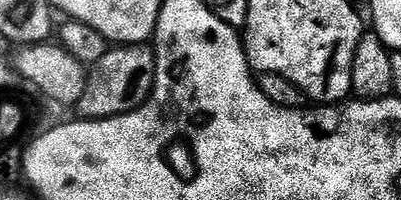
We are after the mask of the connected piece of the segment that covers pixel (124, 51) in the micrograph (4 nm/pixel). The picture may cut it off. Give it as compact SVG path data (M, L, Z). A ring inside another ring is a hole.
M141 43L111 48L91 68L83 97L76 104L77 114L87 120L104 120L128 113L151 94L154 72L155 52L151 46Z

